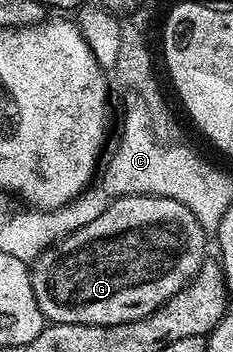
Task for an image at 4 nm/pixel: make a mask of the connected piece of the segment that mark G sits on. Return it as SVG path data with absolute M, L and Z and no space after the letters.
M122 194L107 210L99 213L91 225L75 229L75 233L60 239L36 259L31 271L35 301L49 323L106 327L139 321L155 313L155 309L159 309L197 276L197 270L207 259L205 239L207 233L187 205L158 195Z

